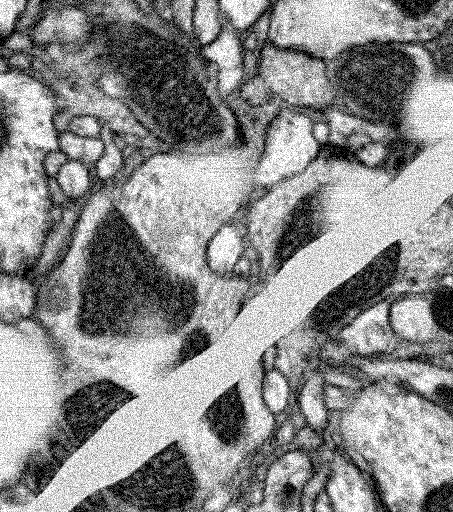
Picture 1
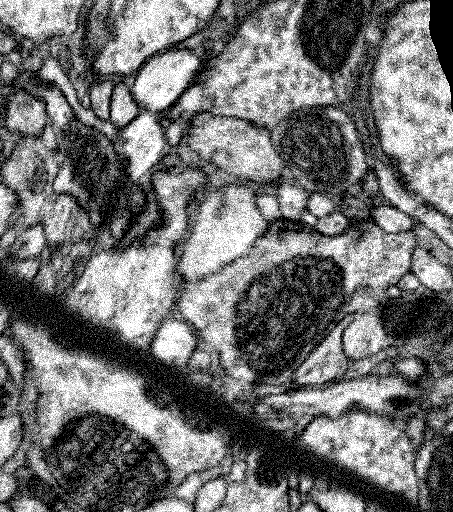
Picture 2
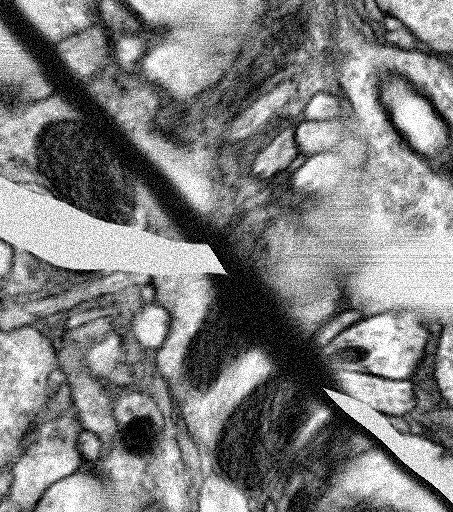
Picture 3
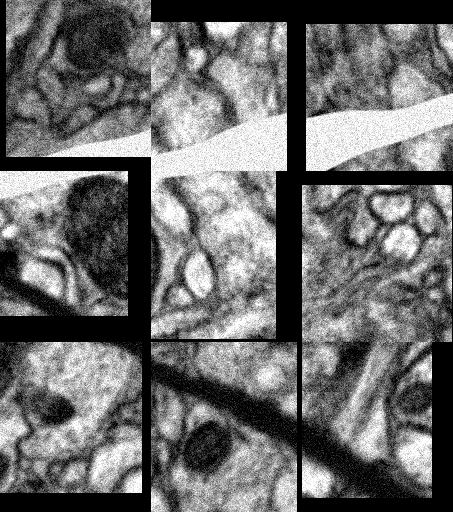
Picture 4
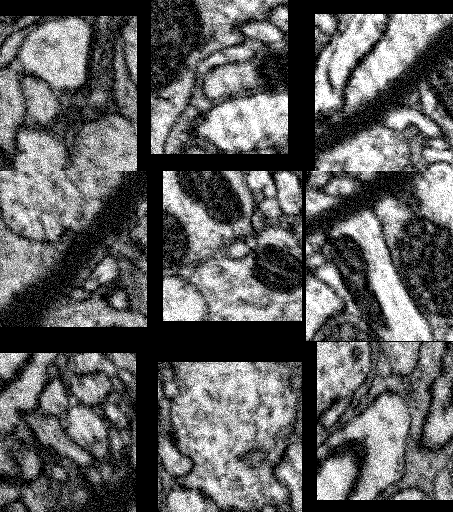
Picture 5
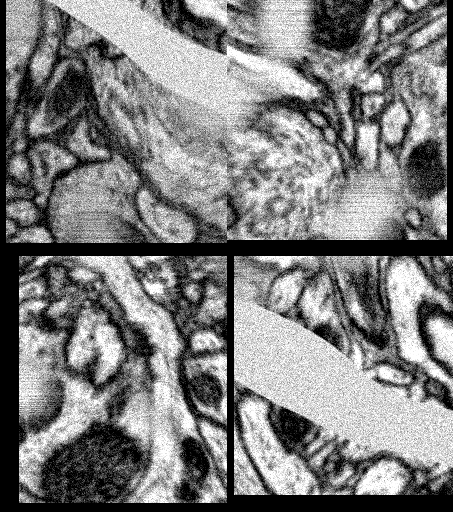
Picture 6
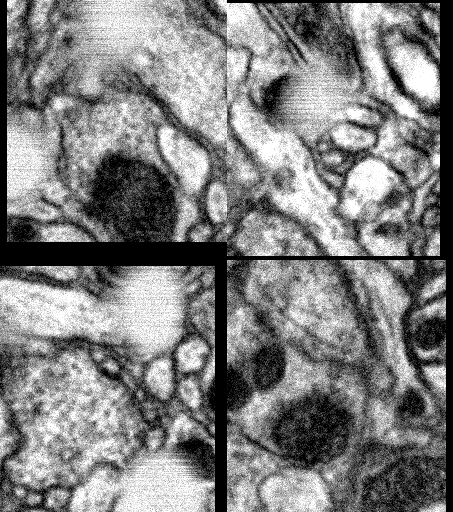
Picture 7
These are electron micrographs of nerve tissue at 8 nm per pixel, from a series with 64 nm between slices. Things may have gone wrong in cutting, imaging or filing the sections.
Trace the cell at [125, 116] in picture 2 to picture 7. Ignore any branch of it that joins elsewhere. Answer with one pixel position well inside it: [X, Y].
[232, 68]

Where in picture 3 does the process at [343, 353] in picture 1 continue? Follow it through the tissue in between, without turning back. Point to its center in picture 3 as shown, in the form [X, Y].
[26, 276]

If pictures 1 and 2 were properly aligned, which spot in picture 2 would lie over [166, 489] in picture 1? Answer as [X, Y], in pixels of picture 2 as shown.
[130, 480]

